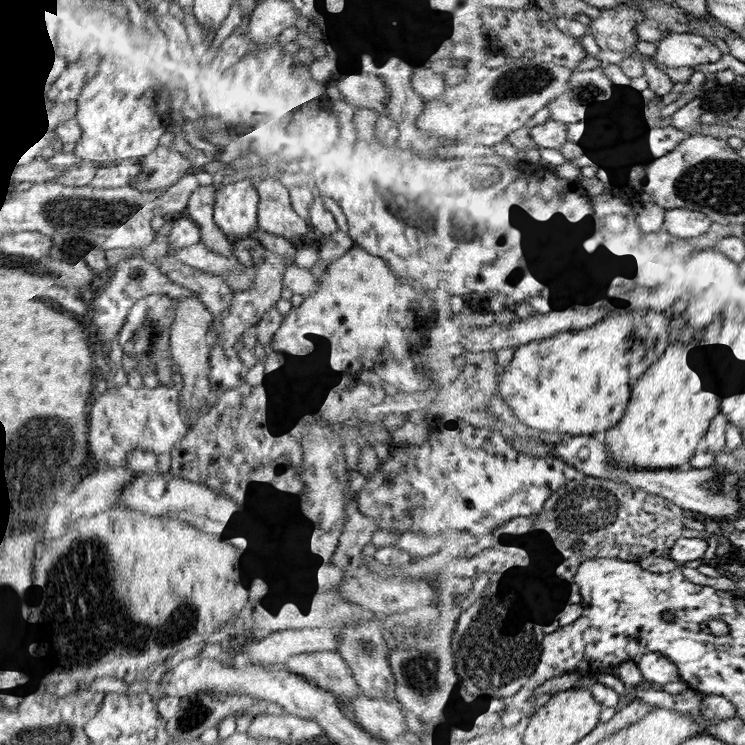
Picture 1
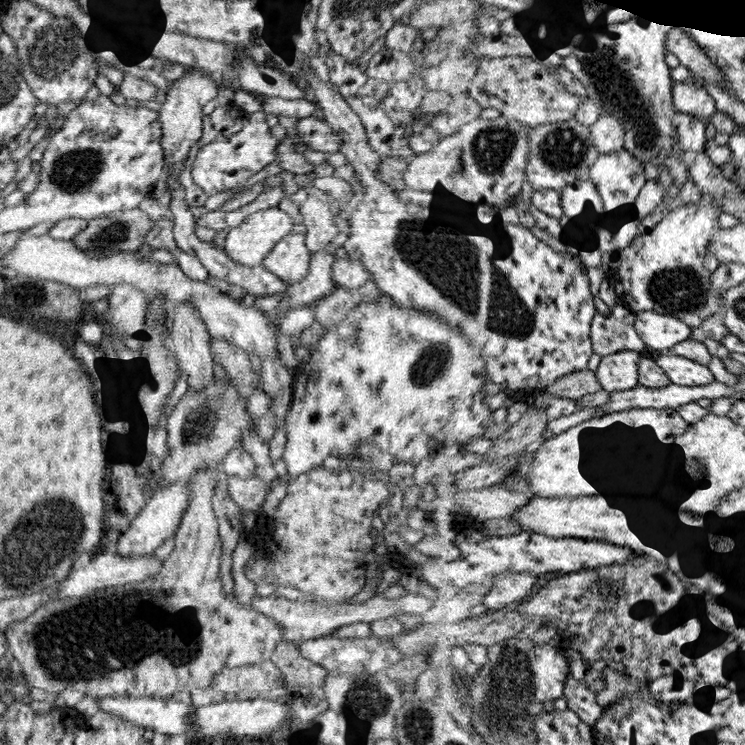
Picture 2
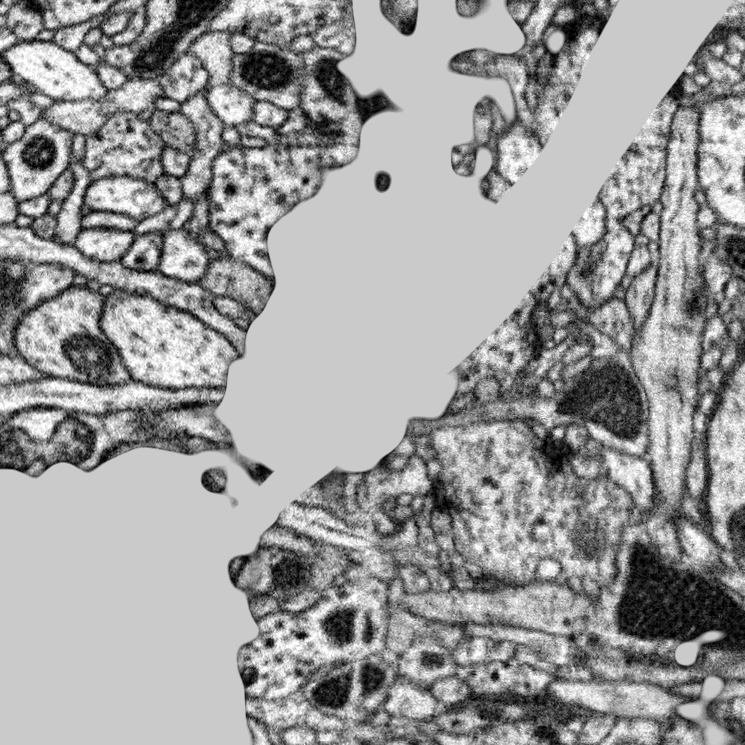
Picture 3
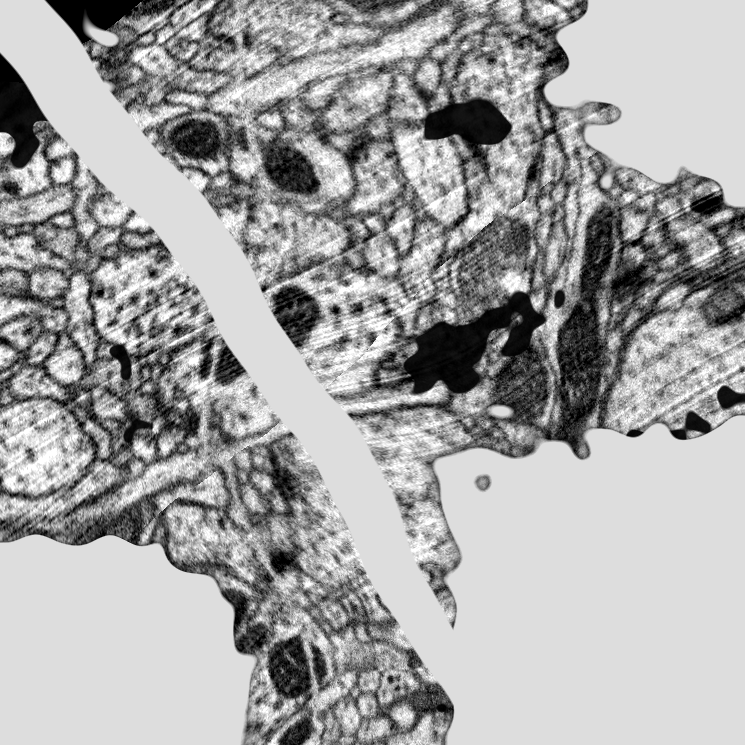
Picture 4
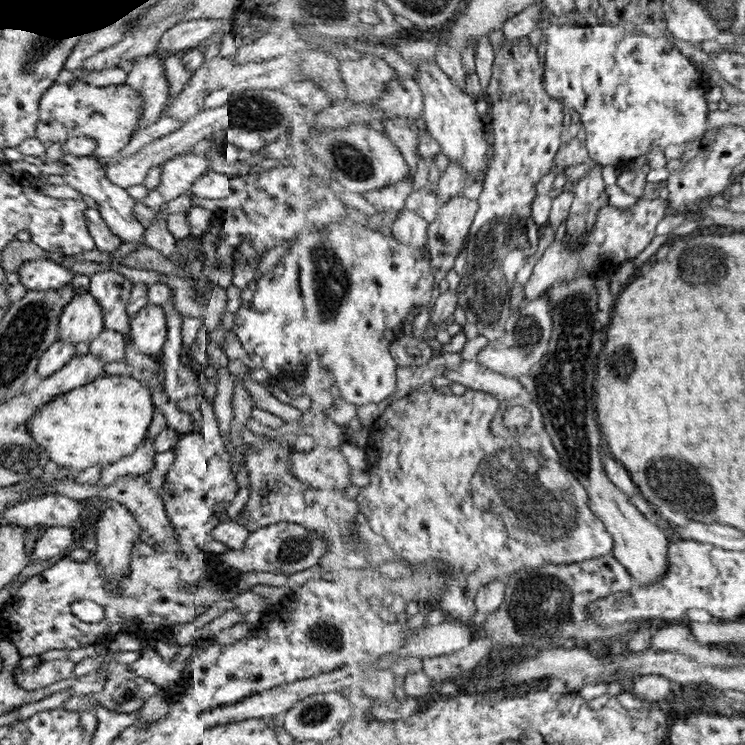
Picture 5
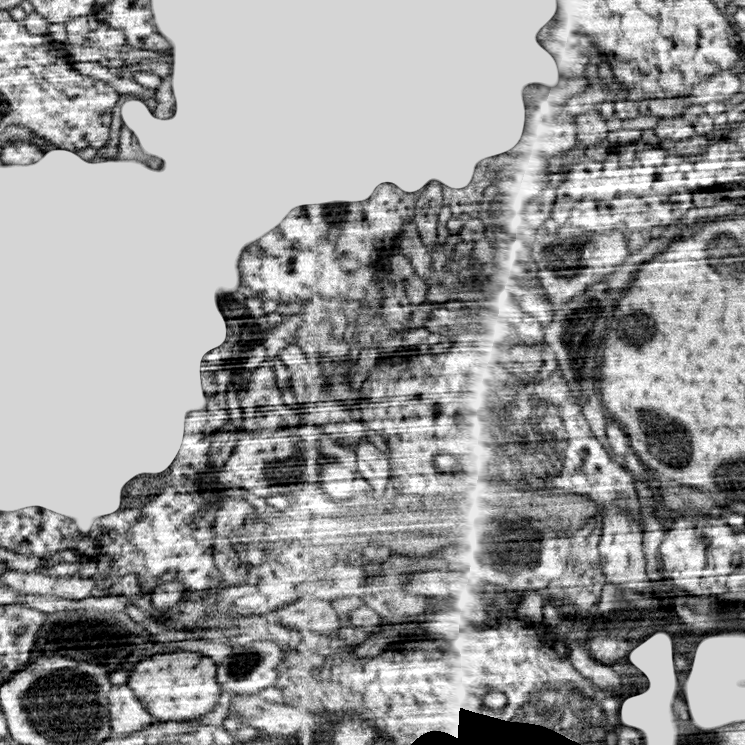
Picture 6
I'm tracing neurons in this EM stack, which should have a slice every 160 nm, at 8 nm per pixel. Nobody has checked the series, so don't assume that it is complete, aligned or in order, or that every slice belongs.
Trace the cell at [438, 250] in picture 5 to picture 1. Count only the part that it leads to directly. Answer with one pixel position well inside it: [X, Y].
[274, 216]

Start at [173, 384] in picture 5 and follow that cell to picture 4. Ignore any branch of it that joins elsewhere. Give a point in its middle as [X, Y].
[80, 328]

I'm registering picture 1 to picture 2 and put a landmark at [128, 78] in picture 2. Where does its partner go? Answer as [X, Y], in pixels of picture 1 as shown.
[162, 20]

